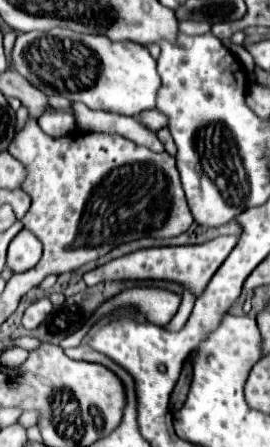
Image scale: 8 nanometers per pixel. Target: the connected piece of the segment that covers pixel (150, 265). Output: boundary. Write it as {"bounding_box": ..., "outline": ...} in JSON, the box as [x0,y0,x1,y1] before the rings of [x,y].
{"bounding_box":[83,236,239,296],"outline":[[[219,236],[205,244],[157,246],[157,248],[135,250],[131,254],[125,254],[121,258],[107,262],[103,266],[97,266],[91,272],[85,272],[83,280],[87,286],[95,286],[105,280],[175,280],[175,282],[181,282],[185,288],[191,288],[199,296],[203,292],[203,288],[207,286],[207,282],[211,280],[211,276],[217,272],[217,268],[231,254],[237,240],[239,240],[239,236]]]}

